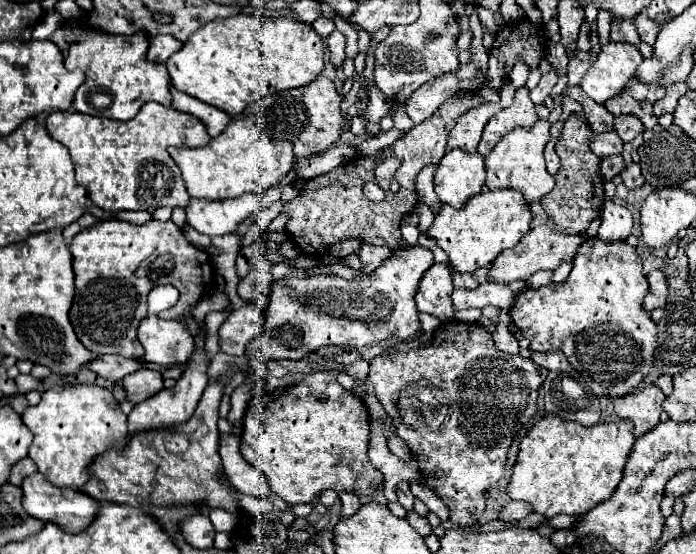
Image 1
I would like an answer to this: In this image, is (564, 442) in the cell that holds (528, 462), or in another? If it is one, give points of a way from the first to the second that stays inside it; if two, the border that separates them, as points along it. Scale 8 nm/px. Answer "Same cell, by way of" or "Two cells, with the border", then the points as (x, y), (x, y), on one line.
Same cell, by way of (546, 445)

